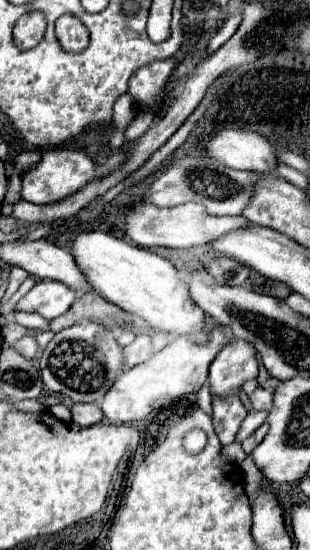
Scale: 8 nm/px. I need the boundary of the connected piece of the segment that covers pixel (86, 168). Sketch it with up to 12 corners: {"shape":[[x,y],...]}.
{"shape":[[48,150],[22,176],[22,198],[50,204],[118,166],[84,150]]}

